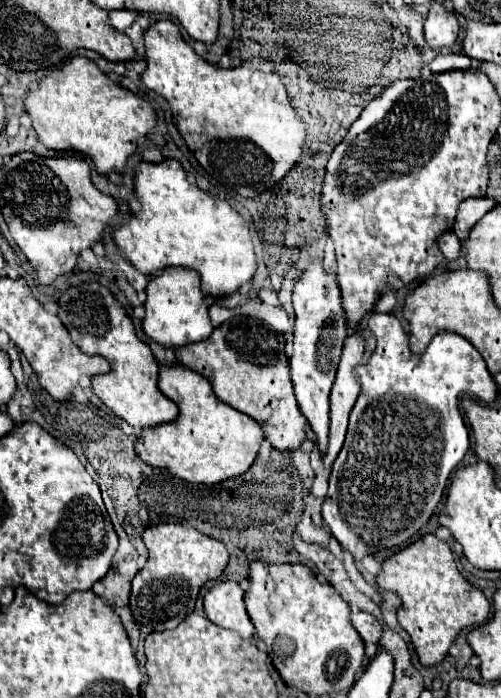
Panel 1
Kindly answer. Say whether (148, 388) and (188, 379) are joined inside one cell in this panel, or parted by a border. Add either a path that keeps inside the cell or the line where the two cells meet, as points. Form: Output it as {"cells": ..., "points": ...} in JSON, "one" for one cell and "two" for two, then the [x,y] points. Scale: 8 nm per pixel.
{"cells":"two","points":[[140,432],[146,431],[148,428],[160,426],[160,424],[173,422],[180,415],[178,405],[167,396],[164,396],[158,388],[160,365]]}

